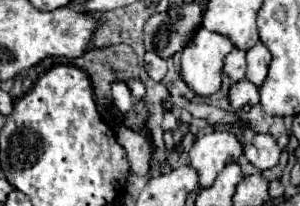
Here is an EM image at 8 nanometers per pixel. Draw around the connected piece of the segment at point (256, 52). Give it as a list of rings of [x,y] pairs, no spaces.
[[[258,42],[254,44],[250,50],[246,50],[246,62],[248,62],[248,70],[246,70],[246,80],[250,80],[252,84],[260,86],[266,78],[266,70],[270,66],[270,52],[268,48]]]

